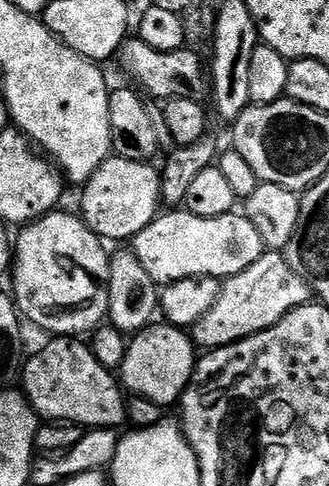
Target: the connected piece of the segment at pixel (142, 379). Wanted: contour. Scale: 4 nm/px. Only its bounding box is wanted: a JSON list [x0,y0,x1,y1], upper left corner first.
[118,322,198,406]

